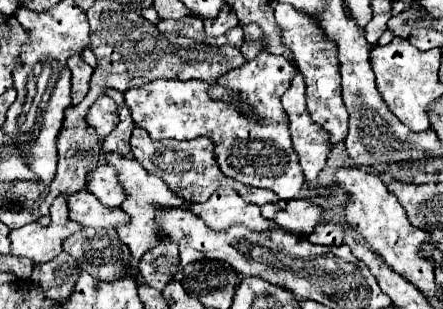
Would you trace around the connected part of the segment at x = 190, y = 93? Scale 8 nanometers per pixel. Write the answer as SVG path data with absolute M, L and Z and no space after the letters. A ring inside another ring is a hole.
M255 23L243 25L243 31L245 31L247 45L261 43L263 49L259 49L257 57L245 59L245 63L241 67L221 75L221 79L217 79L217 83L201 83L201 79L189 79L189 81L157 79L143 87L133 87L133 89L125 91L125 105L131 109L131 117L133 117L135 125L143 127L151 135L151 139L185 141L185 139L195 139L195 137L205 135L205 137L213 139L213 143L215 143L215 155L217 155L217 163L219 163L219 169L223 171L223 175L233 177L233 179L237 179L245 185L251 185L251 187L271 189L279 195L279 199L289 201L301 193L303 183L305 183L297 153L293 153L293 145L291 145L291 137L289 137L289 119L285 117L285 111L281 107L281 95L289 87L297 69L283 55L273 55L267 51L267 47L263 45L263 31ZM215 85L221 85L227 91L237 91L239 93L237 99L241 99L243 103L249 103L249 109L253 115L243 113L239 103L209 99L209 87L215 87Z

